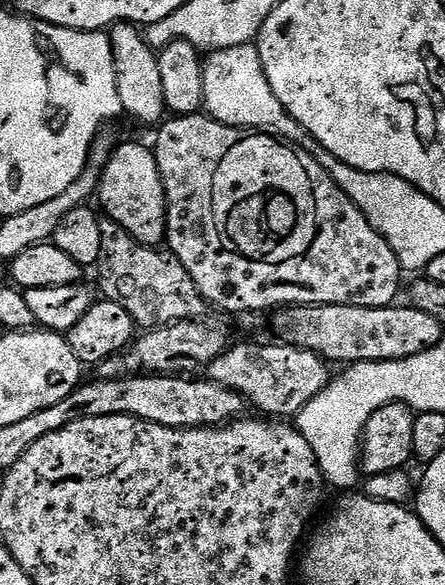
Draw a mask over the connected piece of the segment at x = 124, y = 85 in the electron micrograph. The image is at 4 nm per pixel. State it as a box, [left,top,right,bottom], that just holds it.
[109,24,165,125]

